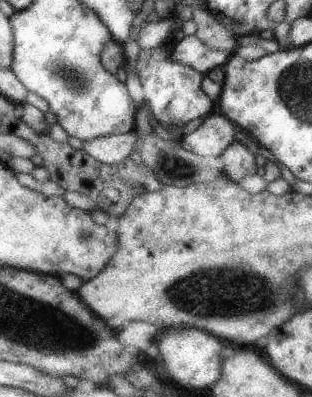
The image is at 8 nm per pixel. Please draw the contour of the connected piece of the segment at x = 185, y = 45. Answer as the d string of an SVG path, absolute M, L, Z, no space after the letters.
M194 34L180 39L171 49L170 58L182 66L198 71L198 74L205 75L213 68L222 67L229 55L225 50L209 49Z

